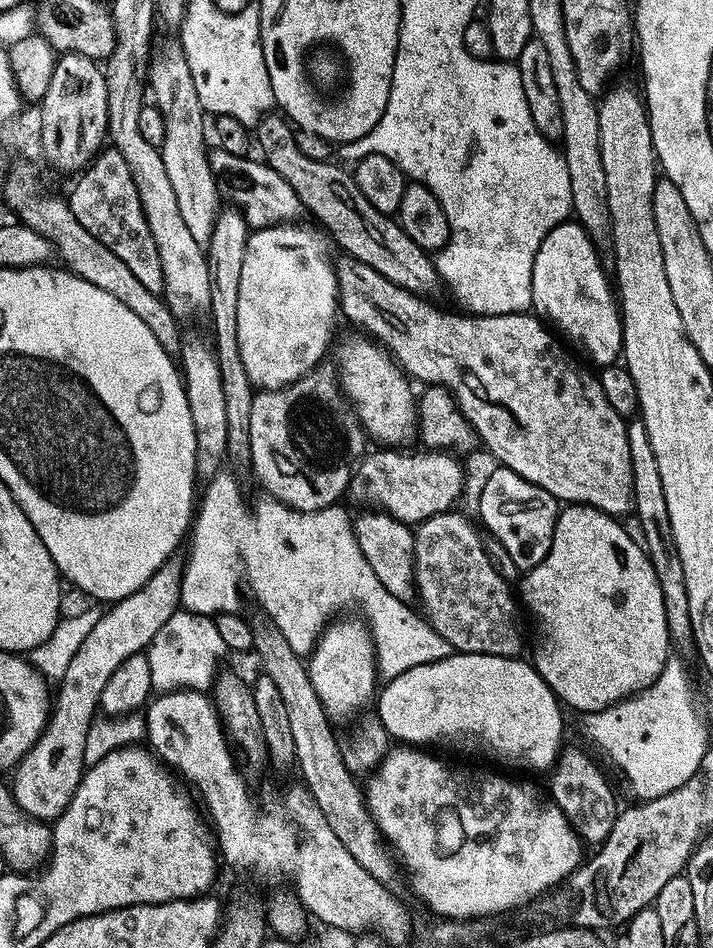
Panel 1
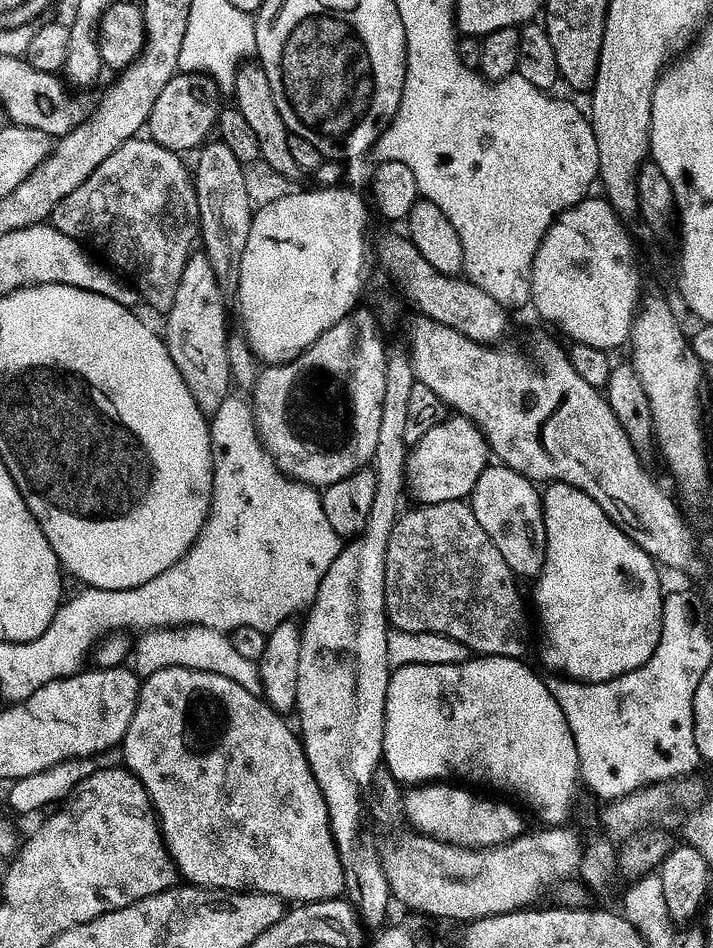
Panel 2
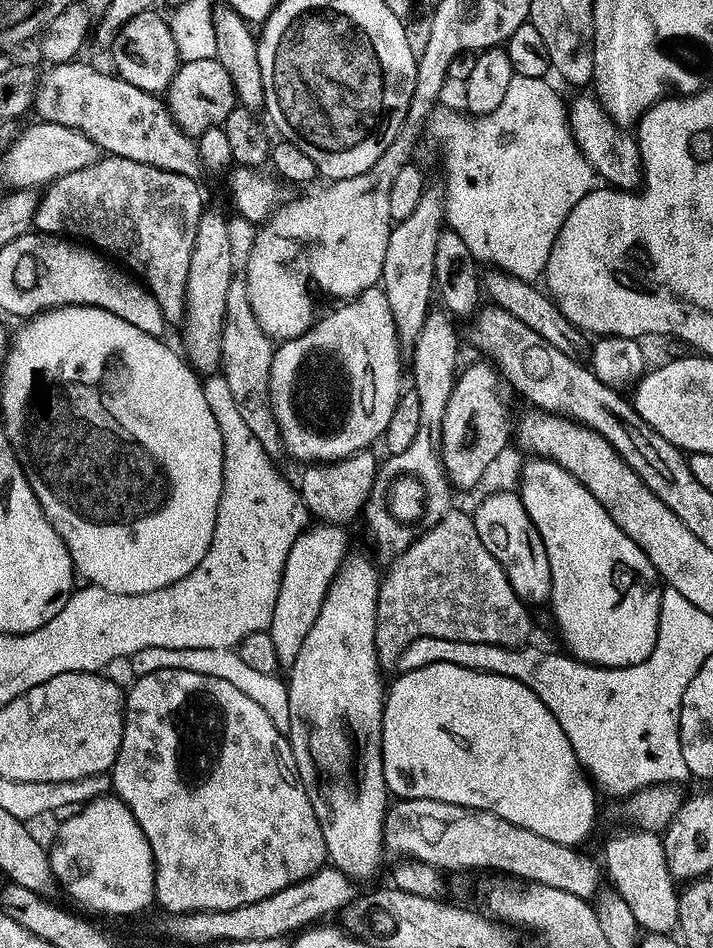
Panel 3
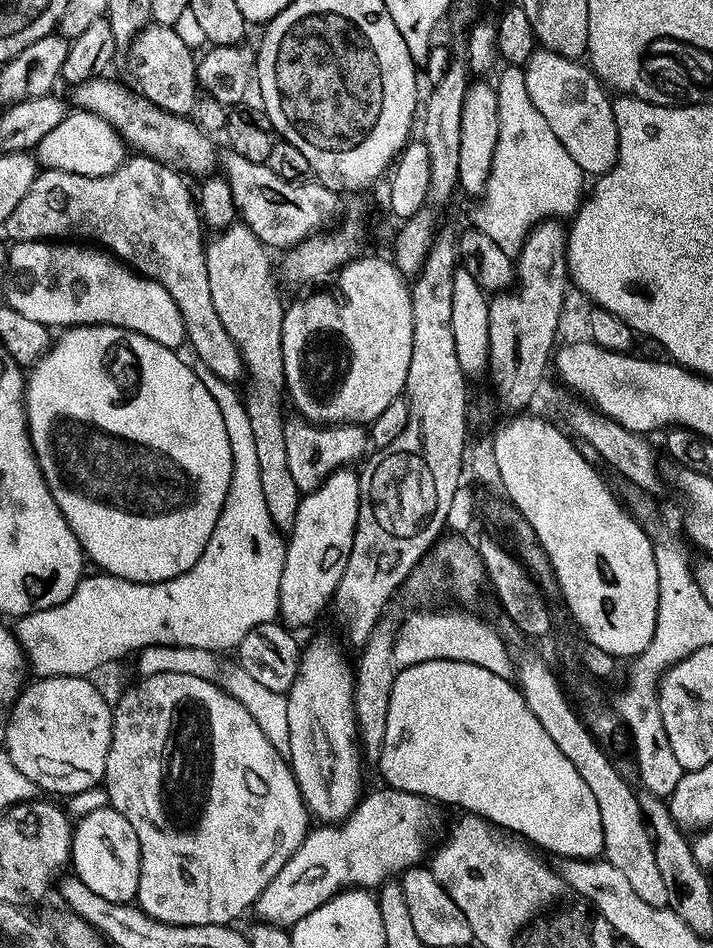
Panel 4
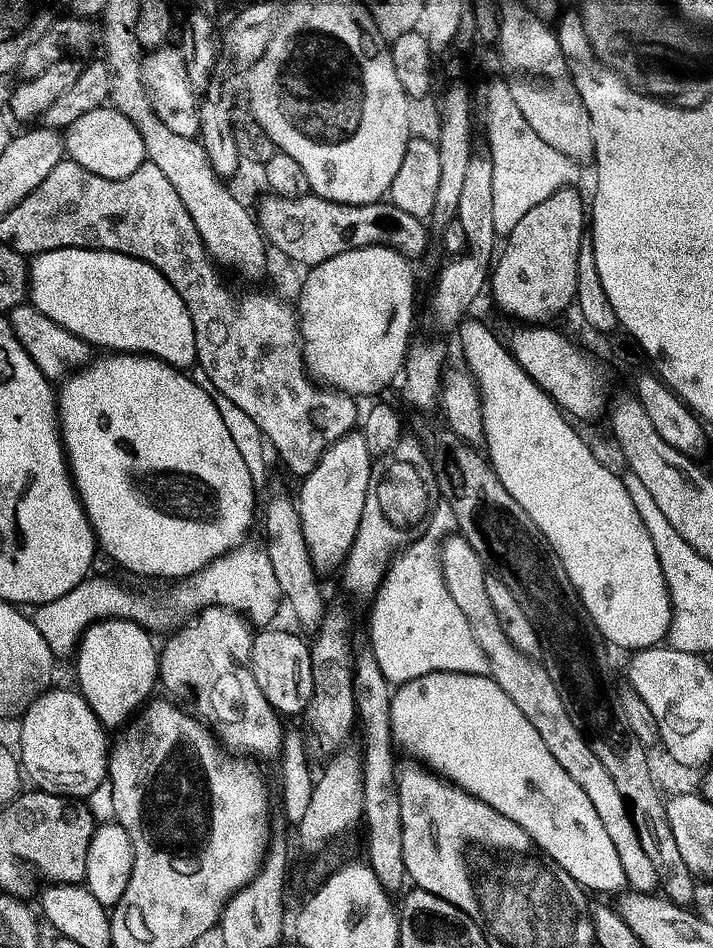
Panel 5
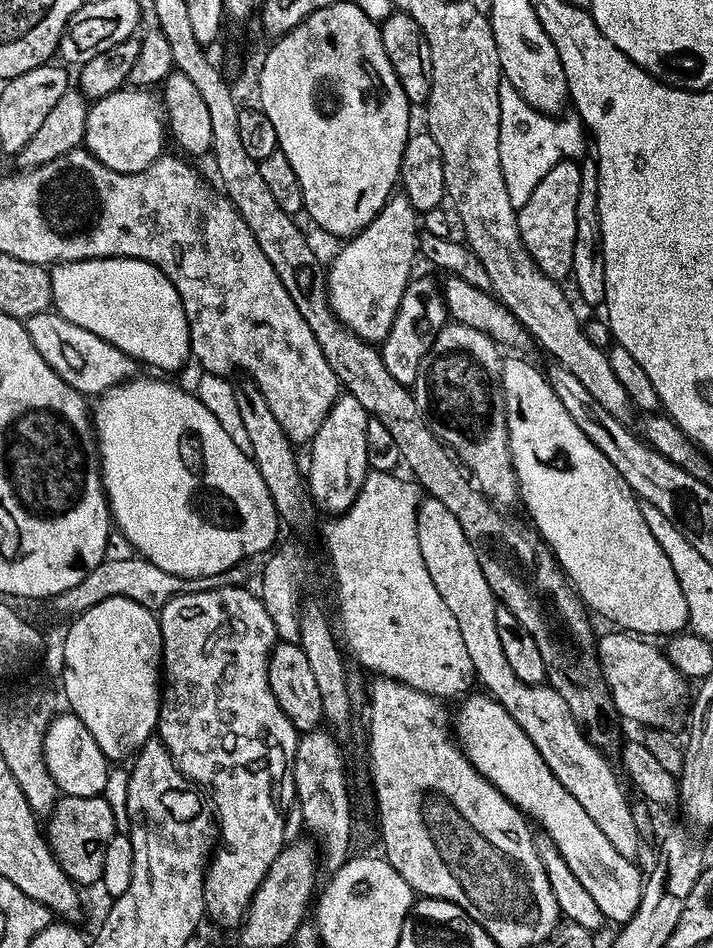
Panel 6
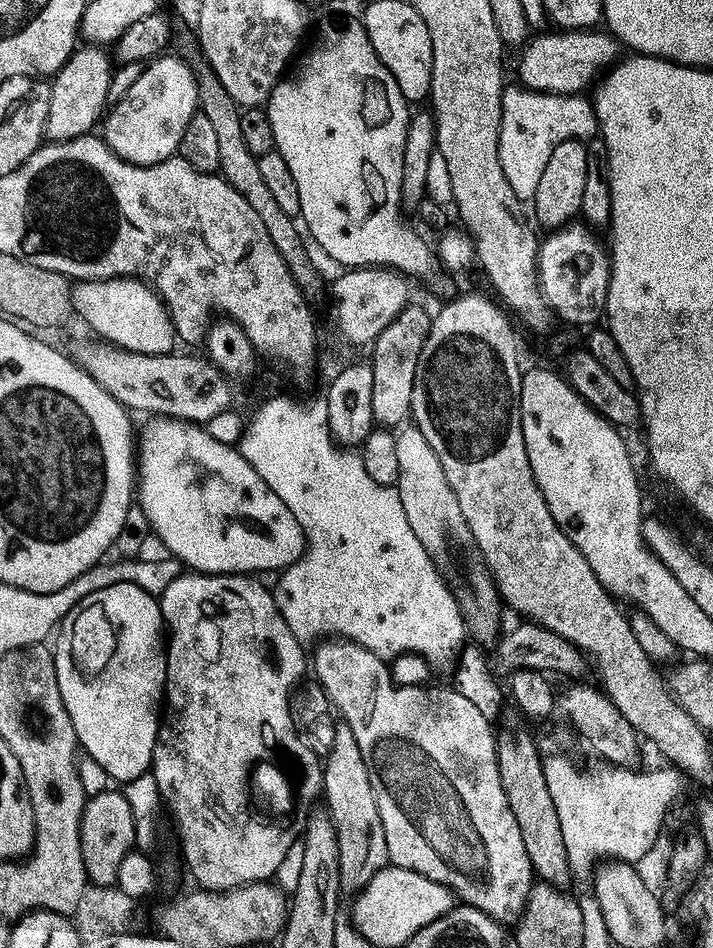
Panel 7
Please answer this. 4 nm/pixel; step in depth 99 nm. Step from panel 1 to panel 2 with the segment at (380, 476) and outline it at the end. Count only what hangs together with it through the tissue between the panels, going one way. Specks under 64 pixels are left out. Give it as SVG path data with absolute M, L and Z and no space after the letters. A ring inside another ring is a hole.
M459 414L449 415L434 430L426 434L409 451L404 467L406 488L413 501L420 504L437 504L471 497L482 470L490 463L490 449L473 420Z

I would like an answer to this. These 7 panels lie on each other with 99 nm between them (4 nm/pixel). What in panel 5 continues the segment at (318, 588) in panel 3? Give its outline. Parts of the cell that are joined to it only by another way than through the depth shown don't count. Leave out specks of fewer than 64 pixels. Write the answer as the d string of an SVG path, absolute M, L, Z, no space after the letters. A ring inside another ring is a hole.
M353 430L331 441L312 473L303 477L301 484L304 485L298 495L300 521L308 554L317 573L339 569L348 558L362 522L362 506L366 506L373 459L370 450L366 450L366 442L360 431Z

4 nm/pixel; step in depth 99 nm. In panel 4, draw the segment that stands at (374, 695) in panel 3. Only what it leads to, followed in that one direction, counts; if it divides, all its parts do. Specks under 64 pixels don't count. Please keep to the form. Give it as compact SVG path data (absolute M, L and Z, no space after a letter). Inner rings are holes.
M316 640L300 654L300 672L294 686L286 693L286 722L290 726L290 742L286 753L294 778L300 787L308 811L317 821L336 826L348 819L362 799L364 772L360 769L362 749L356 731L356 681L354 668L344 657L344 652L332 640Z

